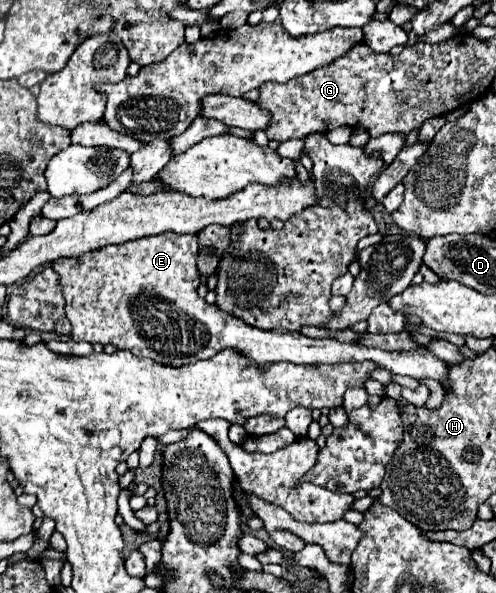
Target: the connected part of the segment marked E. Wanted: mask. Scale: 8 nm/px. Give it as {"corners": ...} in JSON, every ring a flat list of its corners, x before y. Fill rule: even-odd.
{"corners":[[163,232,159,236,85,252,77,258,55,260,53,268,61,276,67,318,73,326,71,338,89,344,113,344,117,350,131,350,135,356,153,358,159,364,171,366,191,364,211,358,225,348,235,348,259,364,343,364,353,360,373,360,381,368,399,376,411,376,417,380,433,378,441,386,449,384,449,366,423,348,409,352,383,352,379,348,341,344,331,338,313,340,301,332,289,332,283,328,261,330,219,310,215,304,207,304,197,294,197,286,201,284,197,250,195,236],[137,316,143,316,143,324,157,324,155,330,141,330]]}

